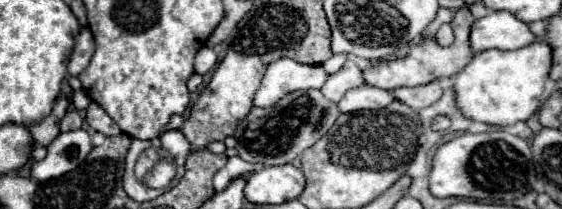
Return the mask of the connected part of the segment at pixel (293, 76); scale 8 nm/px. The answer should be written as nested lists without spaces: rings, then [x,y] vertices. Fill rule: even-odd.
[[[290,57],[276,59],[268,65],[262,83],[254,95],[256,107],[272,107],[284,95],[296,89],[320,89],[328,73],[322,65],[302,65]]]

